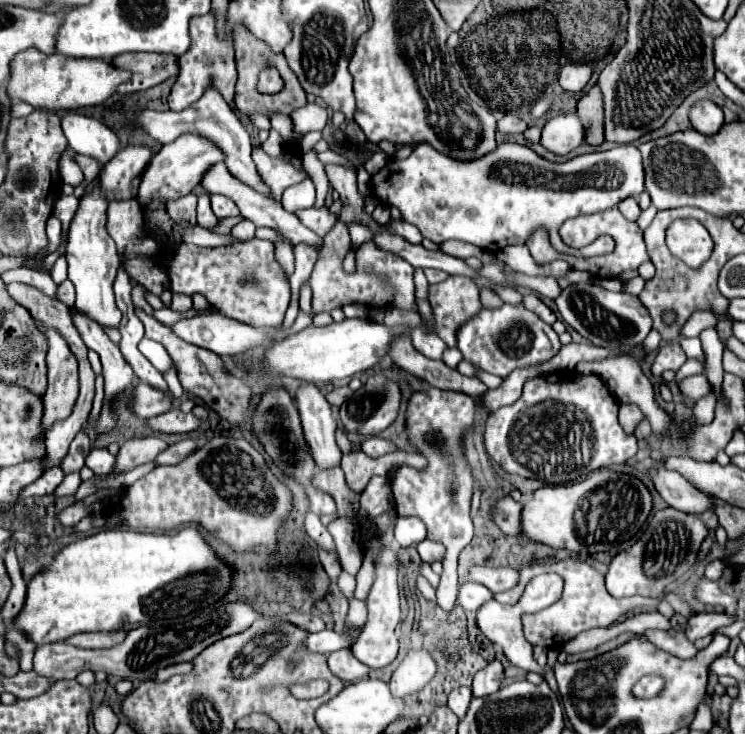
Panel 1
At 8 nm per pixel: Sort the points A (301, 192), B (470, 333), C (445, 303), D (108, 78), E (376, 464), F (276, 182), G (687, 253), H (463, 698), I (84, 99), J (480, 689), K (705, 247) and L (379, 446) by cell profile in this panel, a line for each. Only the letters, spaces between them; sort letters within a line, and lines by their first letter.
A
B
C
D I
E
F
G K
H
J
L

